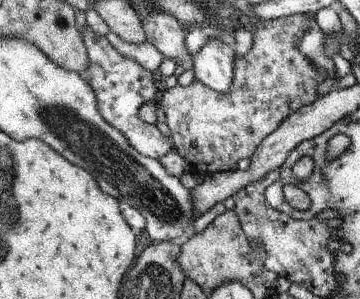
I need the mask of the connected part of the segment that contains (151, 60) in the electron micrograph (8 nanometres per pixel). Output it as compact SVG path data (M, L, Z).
M109 30L106 34L109 43L126 58L133 58L137 63L141 64L143 68L153 72L158 69L163 58L162 52L159 52L151 42L141 42L135 44L134 42L125 42L123 38L117 36L114 32Z

